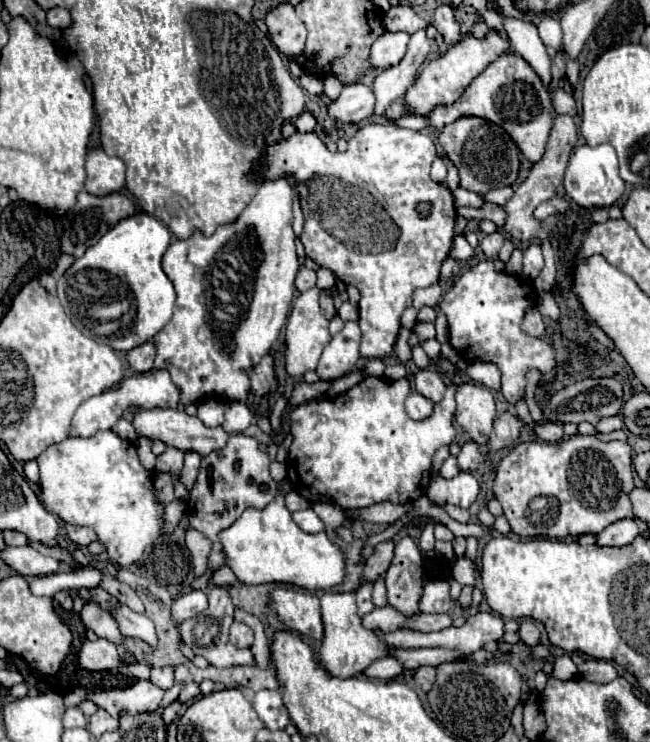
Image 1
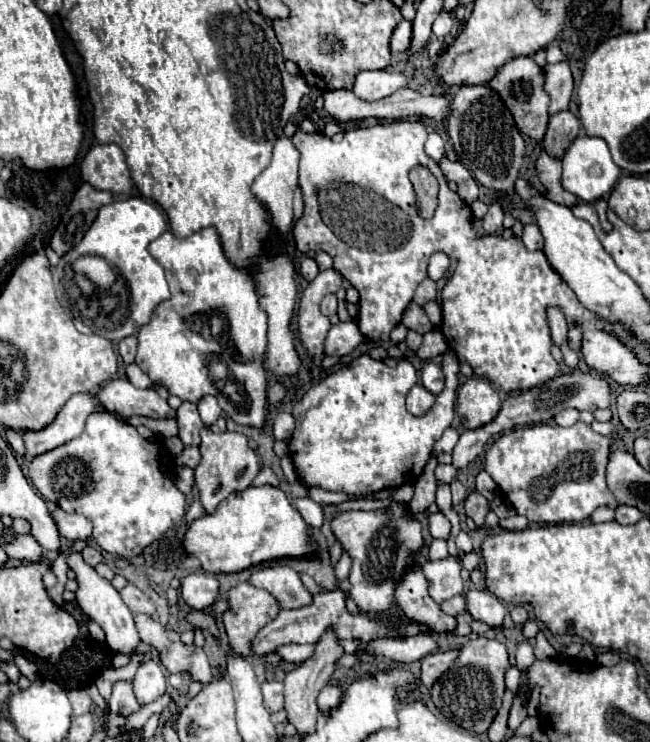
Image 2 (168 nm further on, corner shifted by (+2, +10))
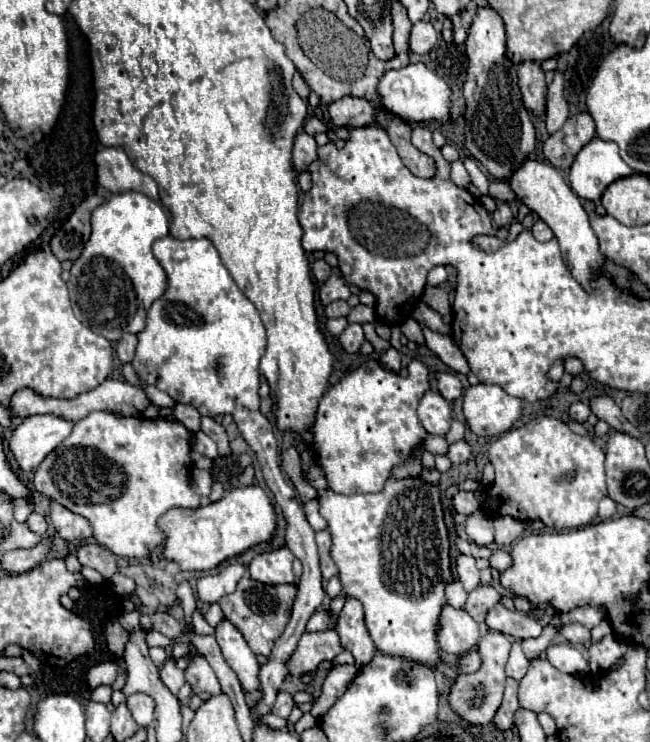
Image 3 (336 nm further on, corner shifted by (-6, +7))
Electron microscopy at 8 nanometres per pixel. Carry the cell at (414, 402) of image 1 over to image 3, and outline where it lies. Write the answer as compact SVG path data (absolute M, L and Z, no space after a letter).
M428 390L418 404L418 418L430 434L444 436L448 432L450 420L452 420L450 404L438 392Z

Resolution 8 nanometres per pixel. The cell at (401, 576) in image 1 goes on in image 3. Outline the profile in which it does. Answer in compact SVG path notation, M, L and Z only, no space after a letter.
M444 606L440 612L436 630L436 640L446 654L460 656L476 646L478 642L478 624L464 610Z

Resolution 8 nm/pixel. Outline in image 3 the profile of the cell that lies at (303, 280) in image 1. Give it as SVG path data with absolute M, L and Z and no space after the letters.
M323 259L316 260L312 264L312 275L318 282L324 282L330 276L330 266Z

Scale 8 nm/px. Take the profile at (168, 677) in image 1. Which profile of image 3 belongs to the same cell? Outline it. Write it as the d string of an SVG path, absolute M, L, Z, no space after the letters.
M132 694L132 696L128 696L126 702L128 702L128 708L130 708L134 720L140 726L154 724L154 708L156 708L156 704L152 704L152 696L148 696L148 694Z

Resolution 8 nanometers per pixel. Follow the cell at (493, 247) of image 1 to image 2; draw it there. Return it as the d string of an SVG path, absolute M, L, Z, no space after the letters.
M492 203L492 205L488 207L488 213L486 213L484 219L482 219L484 231L486 231L486 233L502 233L502 231L504 231L502 219L504 219L502 205L500 205L500 203Z

